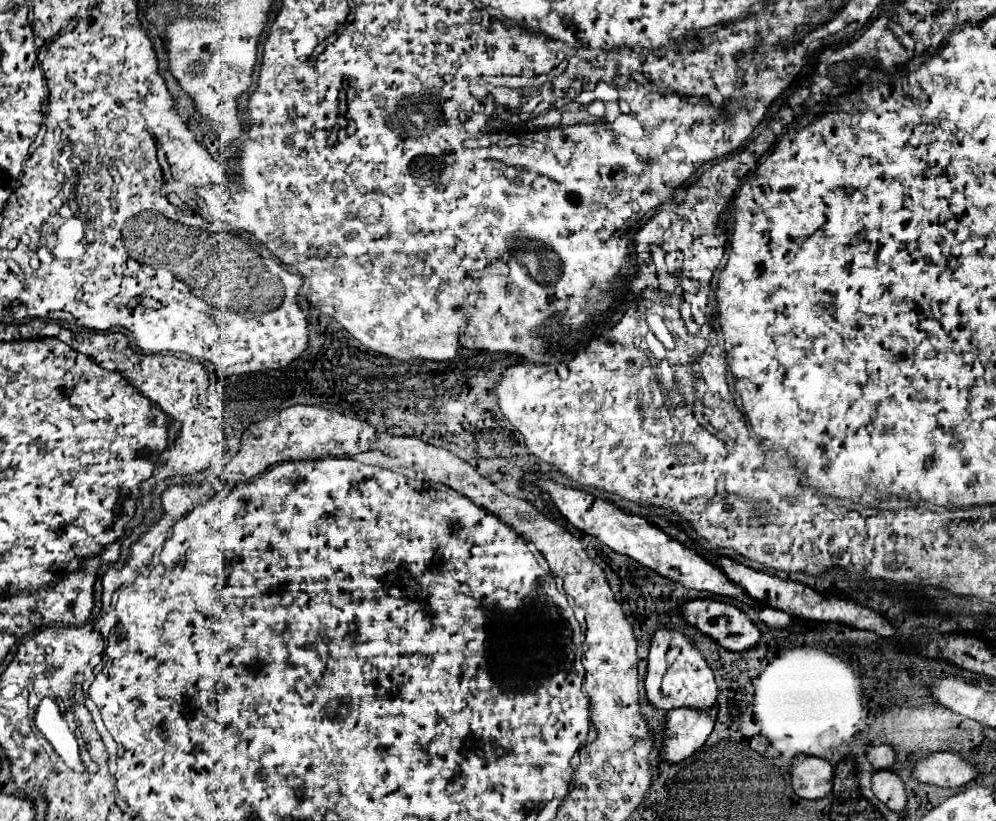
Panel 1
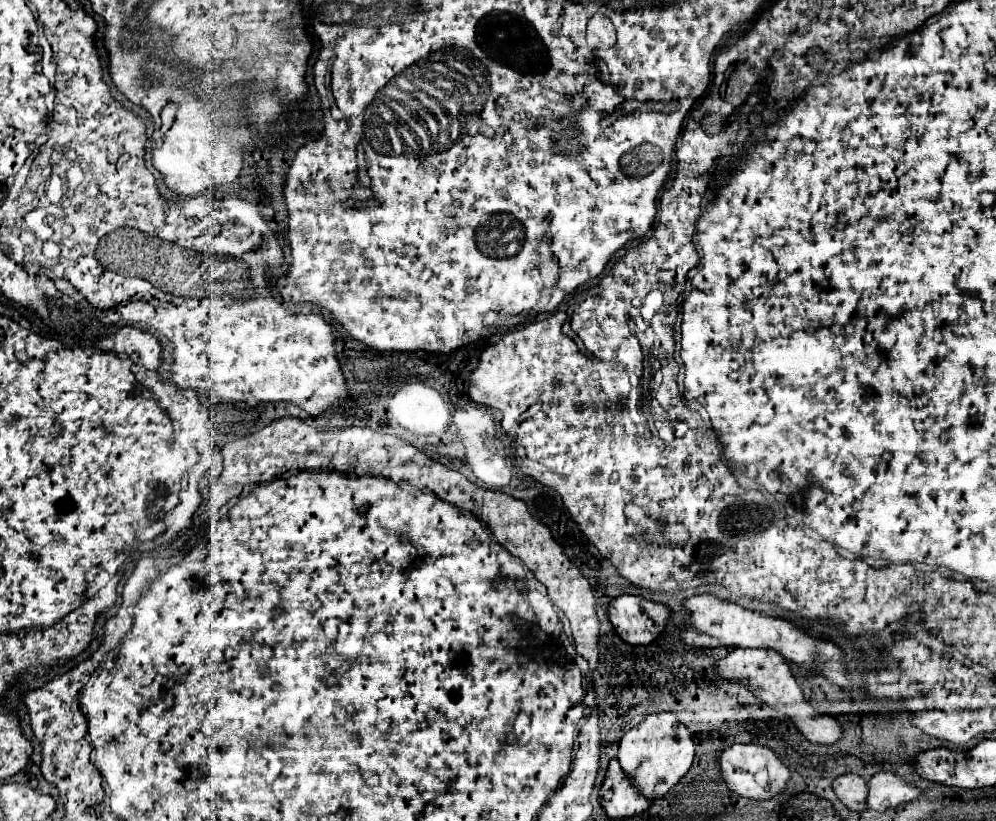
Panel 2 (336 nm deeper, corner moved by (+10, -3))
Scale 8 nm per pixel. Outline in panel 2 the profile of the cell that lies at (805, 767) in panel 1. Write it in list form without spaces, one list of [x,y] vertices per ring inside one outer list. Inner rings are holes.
[[[757,743],[731,745],[725,751],[721,751],[719,761],[721,761],[723,779],[727,781],[729,789],[749,799],[771,799],[775,795],[781,795],[787,789],[787,783],[791,777],[789,767],[785,767],[783,761],[769,747],[763,747]]]

